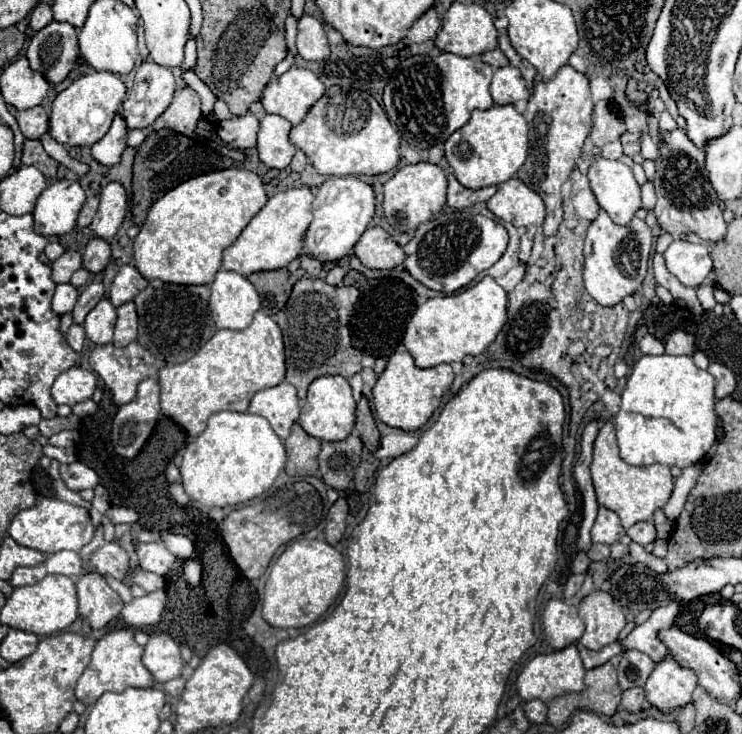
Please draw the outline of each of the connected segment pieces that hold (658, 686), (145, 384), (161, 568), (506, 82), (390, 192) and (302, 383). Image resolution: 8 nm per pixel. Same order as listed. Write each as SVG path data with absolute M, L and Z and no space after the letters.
M671 656L659 662L645 684L647 702L663 714L675 712L691 702L697 676L689 668L681 668Z
M145 378L137 386L133 402L121 406L113 420L111 444L123 458L135 458L151 436L159 418L159 384L155 378Z
M151 542L151 544L139 544L137 546L139 566L147 572L165 576L175 566L175 556L165 548L163 542Z
M505 66L505 68L497 68L493 72L493 80L491 80L491 96L495 104L515 104L519 100L527 100L529 88L521 76L521 72L513 66Z
M419 162L413 166L403 166L401 170L397 170L393 178L389 178L383 184L385 218L397 232L413 232L419 224L433 218L445 206L445 192L447 192L447 178L437 164Z
M301 278L293 286L291 298L277 314L277 324L285 342L285 380L293 384L303 400L313 380L329 374L351 378L361 370L361 352L351 346L349 316L359 298L359 290L353 286L329 286L321 278Z

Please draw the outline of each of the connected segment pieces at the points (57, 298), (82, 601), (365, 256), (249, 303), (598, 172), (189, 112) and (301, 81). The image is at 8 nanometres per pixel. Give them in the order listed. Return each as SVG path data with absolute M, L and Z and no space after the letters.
M59 284L55 290L55 296L53 296L53 302L51 302L53 312L59 316L71 312L77 302L77 296L79 296L77 288L73 288L71 284Z
M87 572L77 582L79 614L91 624L93 630L105 628L115 620L123 608L117 592L113 592L101 574Z
M371 226L363 232L361 240L353 248L353 254L365 268L371 270L391 270L405 260L403 248L379 226Z
M219 270L211 282L209 308L217 328L245 330L259 310L261 298L255 286L241 274Z
M597 158L587 174L599 206L615 224L627 226L641 208L641 186L629 166L619 160Z
M191 88L175 92L171 106L153 122L155 130L169 128L183 136L195 138L195 126L199 122L199 96Z
M293 66L285 74L269 80L259 102L267 114L283 116L297 126L323 94L325 88L311 70Z

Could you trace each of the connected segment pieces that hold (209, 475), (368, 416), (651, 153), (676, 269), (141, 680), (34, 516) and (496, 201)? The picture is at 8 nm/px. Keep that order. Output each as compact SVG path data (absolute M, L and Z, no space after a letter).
M249 408L245 412L221 410L221 412L213 414L207 420L207 428L197 436L197 440L193 438L185 446L183 464L181 464L181 484L183 484L185 492L191 496L192 502L201 506L200 511L202 513L207 515L207 512L209 512L209 518L216 524L220 522L220 509L249 502L253 498L259 498L261 494L265 494L268 491L270 493L299 479L287 476L287 472L285 472L285 466L287 466L285 440L279 438L273 432L271 424L263 416L257 416L257 414L251 414L251 412L247 411L249 411Z
M363 396L357 404L357 422L355 422L355 430L359 432L359 438L363 442L363 446L375 454L377 448L379 448L379 430L375 426L375 420L373 420L373 414L369 410L369 402L367 398Z
M643 132L639 142L641 142L641 156L643 156L643 158L655 160L655 158L659 156L659 148L657 148L657 144L653 142L653 138L649 136L649 132Z
M675 238L665 250L663 258L667 262L667 270L685 286L695 288L711 272L709 248L693 244L685 238Z
M121 628L105 634L101 640L97 640L91 662L77 682L77 688L75 688L77 700L83 702L85 706L91 706L105 692L123 692L127 688L151 688L153 676L143 666L141 654L143 654L143 648L133 640L133 630Z
M43 498L37 506L21 510L9 524L9 536L27 548L39 550L43 554L55 554L61 550L81 550L85 544L91 542L95 528L85 508L67 504L59 498Z
M509 180L501 184L487 200L489 212L493 212L499 220L511 222L521 232L521 254L519 260L523 264L529 262L533 236L537 228L545 220L545 204L537 192L527 188L519 180Z

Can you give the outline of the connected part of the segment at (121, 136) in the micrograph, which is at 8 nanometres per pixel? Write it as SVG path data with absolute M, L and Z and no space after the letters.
M117 114L117 116L113 118L113 124L111 124L109 132L107 132L99 142L95 142L95 144L91 146L91 156L93 156L99 164L103 164L103 166L115 166L115 164L119 164L121 154L123 154L123 150L127 148L125 140L127 140L125 122L123 122L123 118Z

